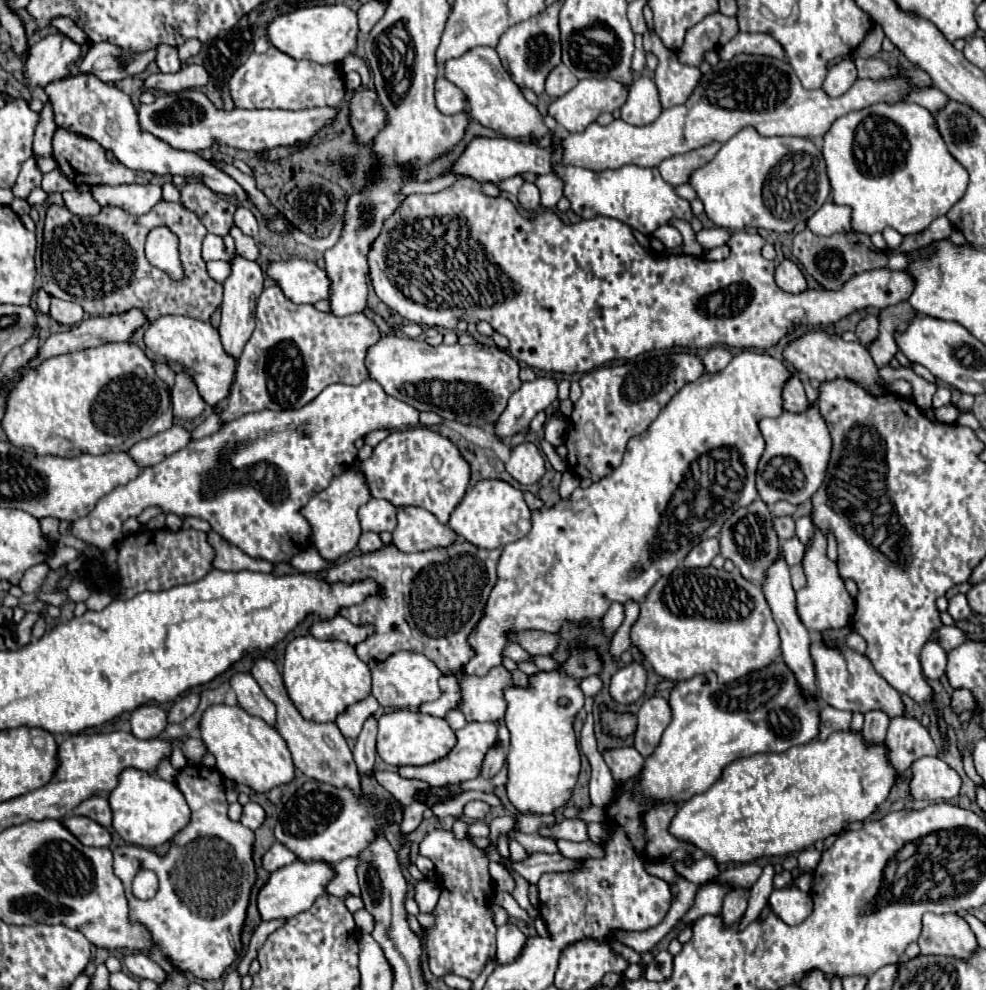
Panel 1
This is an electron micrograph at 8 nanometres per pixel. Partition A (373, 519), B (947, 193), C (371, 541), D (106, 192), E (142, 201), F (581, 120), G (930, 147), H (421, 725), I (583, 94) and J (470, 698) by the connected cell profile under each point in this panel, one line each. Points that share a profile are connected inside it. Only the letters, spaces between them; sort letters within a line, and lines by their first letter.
A
B G
C
D E
F I
H
J

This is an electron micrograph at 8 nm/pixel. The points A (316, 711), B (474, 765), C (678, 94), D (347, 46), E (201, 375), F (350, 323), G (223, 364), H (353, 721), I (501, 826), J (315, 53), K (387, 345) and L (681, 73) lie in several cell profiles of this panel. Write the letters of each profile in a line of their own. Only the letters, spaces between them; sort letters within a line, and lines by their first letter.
A
B
C L
D J
E G
F
H
I
K

